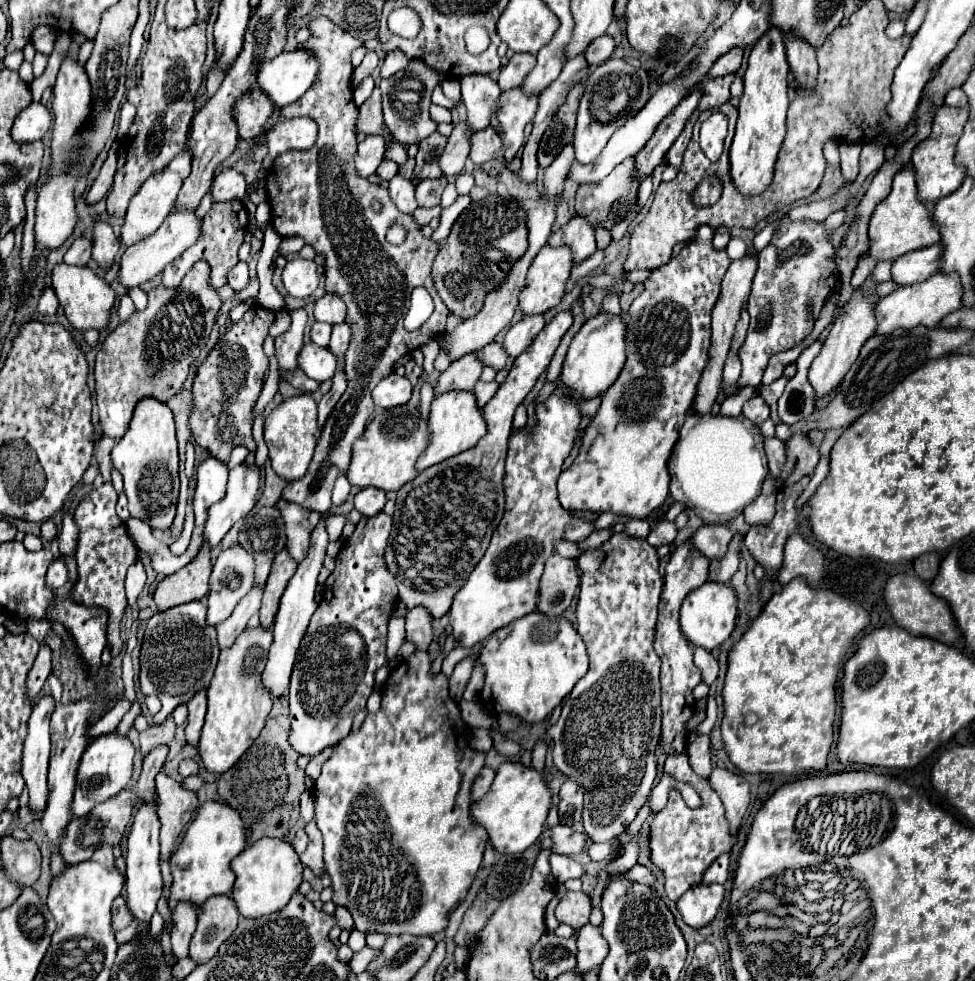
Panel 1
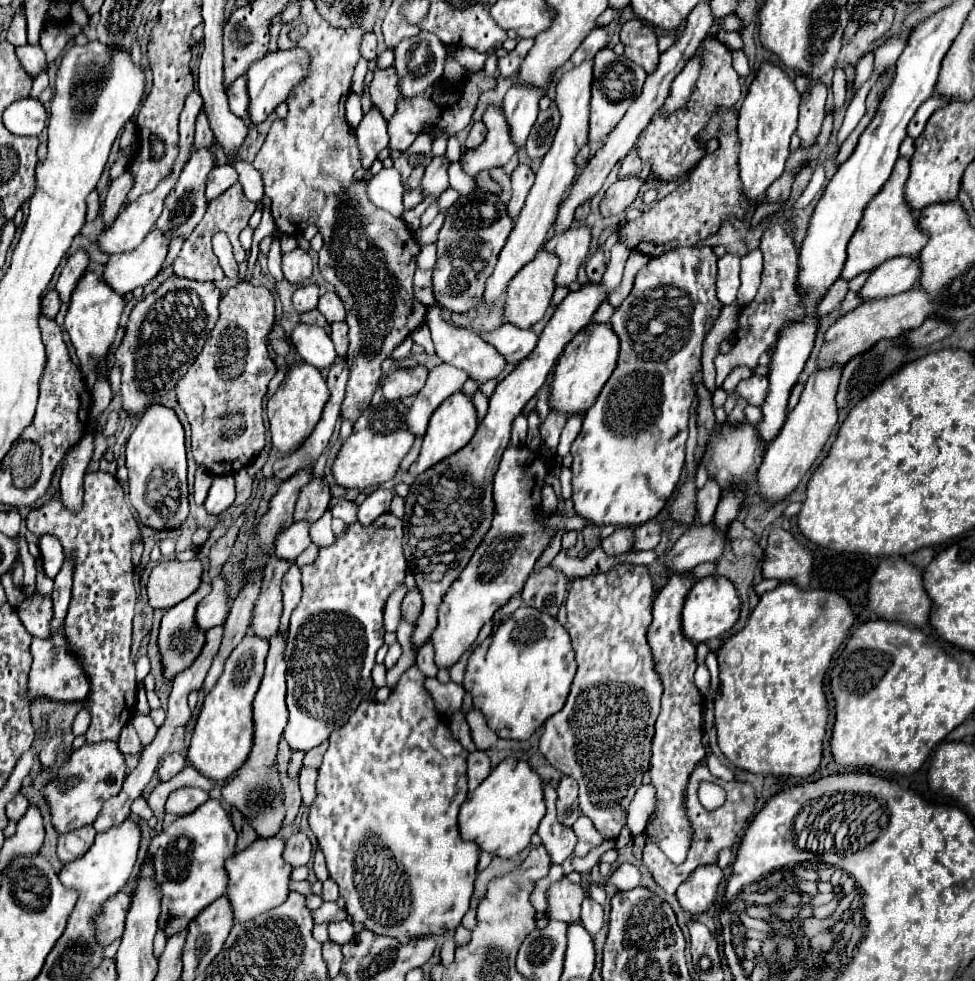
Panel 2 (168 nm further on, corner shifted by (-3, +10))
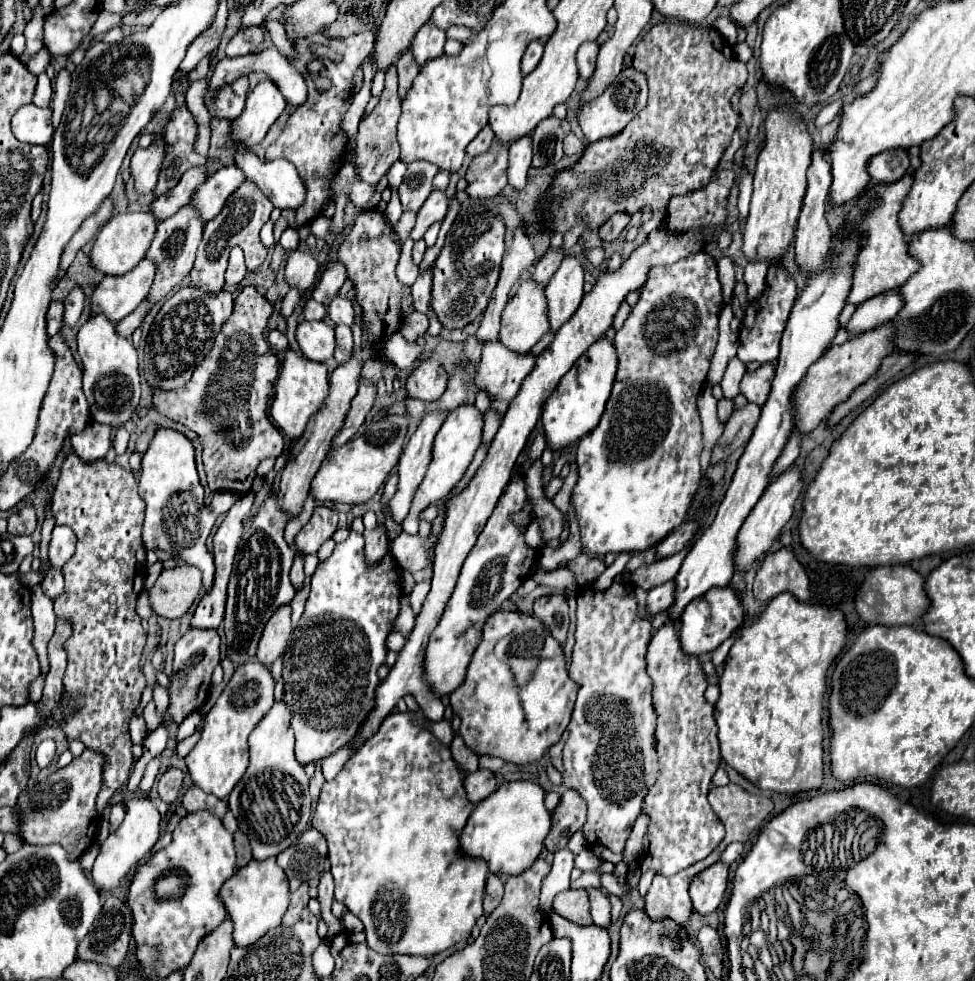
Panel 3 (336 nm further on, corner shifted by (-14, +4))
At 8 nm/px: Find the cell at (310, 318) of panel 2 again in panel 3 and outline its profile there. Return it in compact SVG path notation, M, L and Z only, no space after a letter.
M309 299L305 303L305 313L303 315L305 315L307 321L321 321L325 317L325 305L317 303L315 299Z

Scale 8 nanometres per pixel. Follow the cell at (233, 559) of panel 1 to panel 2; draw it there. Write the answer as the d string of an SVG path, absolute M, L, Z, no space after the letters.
M218 573L212 581L212 593L198 603L196 623L202 629L212 629L216 625L222 625L228 615L228 599L230 595L228 595L226 579L222 573Z

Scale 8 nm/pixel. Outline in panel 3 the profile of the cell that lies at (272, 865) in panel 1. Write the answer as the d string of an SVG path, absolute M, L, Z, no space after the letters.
M275 857L263 861L249 861L237 869L231 879L219 891L219 899L225 905L229 919L233 921L233 943L235 947L249 947L261 935L281 925L281 919L289 907L289 879L277 865Z

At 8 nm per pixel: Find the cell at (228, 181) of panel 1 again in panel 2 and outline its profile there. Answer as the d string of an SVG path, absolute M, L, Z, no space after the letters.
M232 163L216 165L216 167L212 169L212 173L208 175L206 199L212 201L214 197L218 197L218 195L224 193L226 189L230 189L234 183L238 183L238 173L236 173L234 165L232 165Z

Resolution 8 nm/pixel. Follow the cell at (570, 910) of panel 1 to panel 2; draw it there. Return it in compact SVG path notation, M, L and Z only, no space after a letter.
M566 877L552 885L548 891L548 917L560 919L566 923L578 923L580 921L580 905L586 897L586 891L582 885L570 883Z

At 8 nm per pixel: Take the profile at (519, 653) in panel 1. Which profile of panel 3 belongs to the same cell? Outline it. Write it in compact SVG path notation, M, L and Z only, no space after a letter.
M501 609L495 611L495 615L491 615L483 625L483 639L475 647L473 659L467 667L467 677L449 699L455 715L461 719L459 733L475 755L491 755L501 757L507 763L529 765L539 761L543 753L561 739L571 719L575 693L577 683L573 683L567 675L563 649L543 627L543 623L525 613Z

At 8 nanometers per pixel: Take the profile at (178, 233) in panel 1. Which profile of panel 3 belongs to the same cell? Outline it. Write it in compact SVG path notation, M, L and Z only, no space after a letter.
M143 259L131 271L117 277L103 277L91 295L91 315L103 313L111 323L119 323L133 313L151 289L155 263Z

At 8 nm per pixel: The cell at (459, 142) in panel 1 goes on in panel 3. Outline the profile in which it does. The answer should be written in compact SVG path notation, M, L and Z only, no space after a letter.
M433 191L433 193L427 197L425 205L421 207L421 211L417 213L417 223L415 223L413 231L411 231L411 239L413 239L413 241L423 239L425 231L427 231L433 223L443 221L445 213L447 213L447 197L445 197L445 193Z

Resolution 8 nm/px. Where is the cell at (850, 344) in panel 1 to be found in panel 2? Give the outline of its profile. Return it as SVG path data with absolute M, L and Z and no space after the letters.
M838 363L816 367L816 371L806 381L806 387L800 395L798 405L788 413L788 419L786 419L782 431L778 433L778 437L774 441L770 441L764 461L760 465L760 471L758 471L760 495L770 505L784 499L786 495L790 495L796 489L796 485L800 483L804 473L812 467L812 463L820 455L824 443L828 441L830 431L838 421L834 397L836 397L836 389L840 383L840 373L842 373L842 365L838 365Z

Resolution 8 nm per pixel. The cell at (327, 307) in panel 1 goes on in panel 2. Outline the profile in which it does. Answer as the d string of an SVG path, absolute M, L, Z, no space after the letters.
M328 291L328 293L324 293L324 295L320 297L320 301L318 301L318 311L326 317L328 323L344 321L344 315L346 315L344 305L342 305L340 297L336 297L334 291Z

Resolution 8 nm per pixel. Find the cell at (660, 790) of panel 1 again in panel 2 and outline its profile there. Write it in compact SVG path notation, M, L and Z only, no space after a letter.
M642 785L640 789L646 789L646 797L648 799L638 799L638 795L632 799L630 807L628 807L628 829L632 835L638 835L644 831L648 817L654 813L656 809L656 793L652 785Z

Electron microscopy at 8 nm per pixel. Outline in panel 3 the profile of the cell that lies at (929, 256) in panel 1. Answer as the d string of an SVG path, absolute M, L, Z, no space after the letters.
M887 291L883 295L867 299L863 305L859 305L845 325L851 337L857 337L861 333L867 333L887 321L891 321L897 311L903 307L903 299L897 291Z

